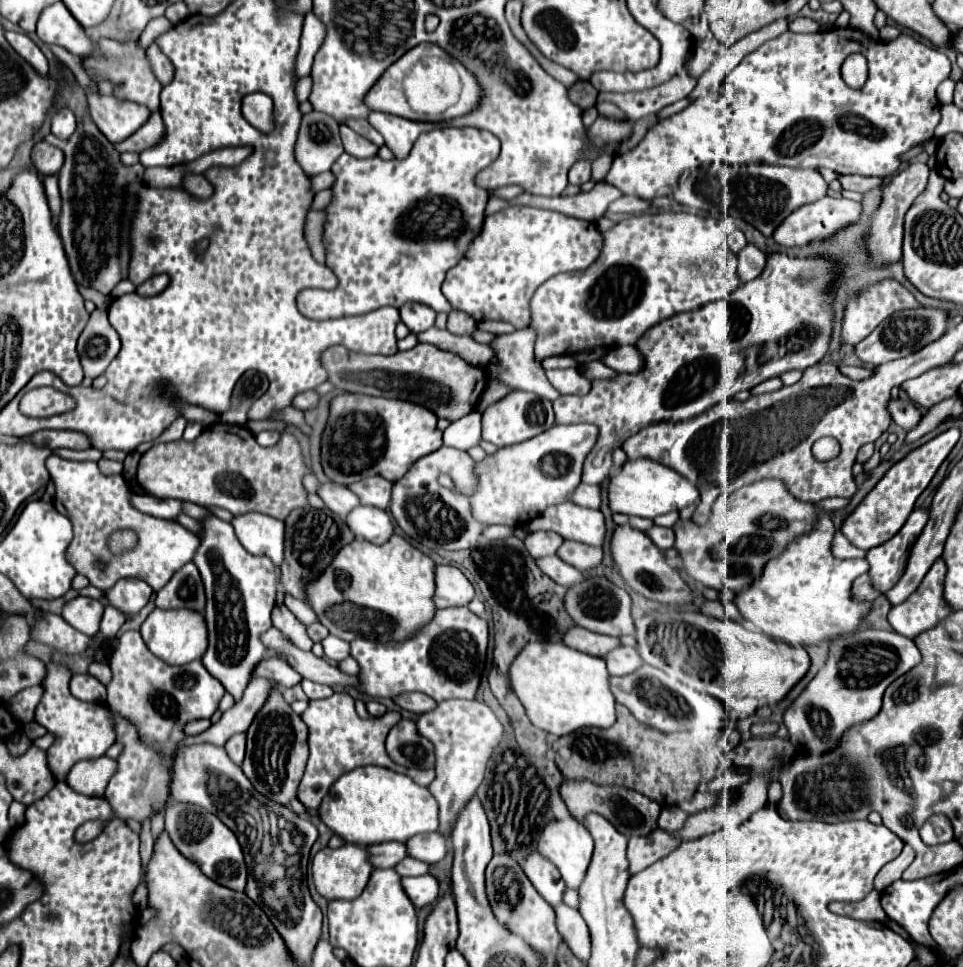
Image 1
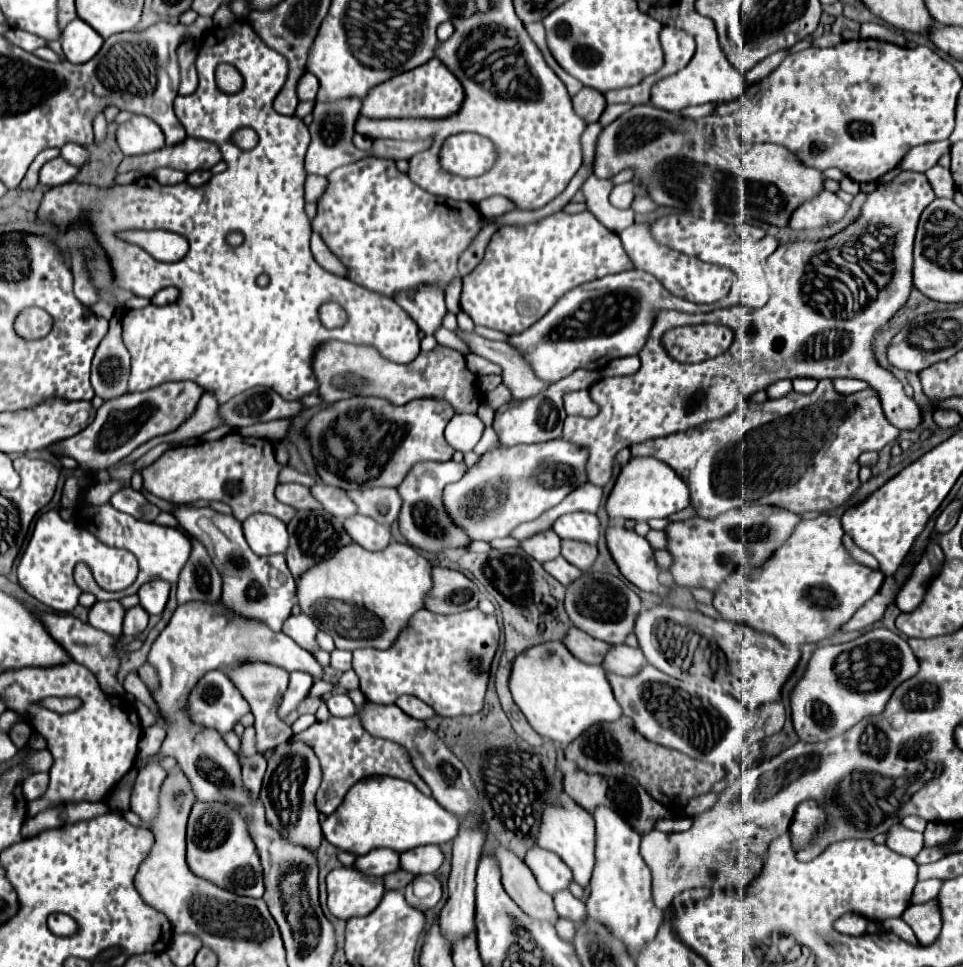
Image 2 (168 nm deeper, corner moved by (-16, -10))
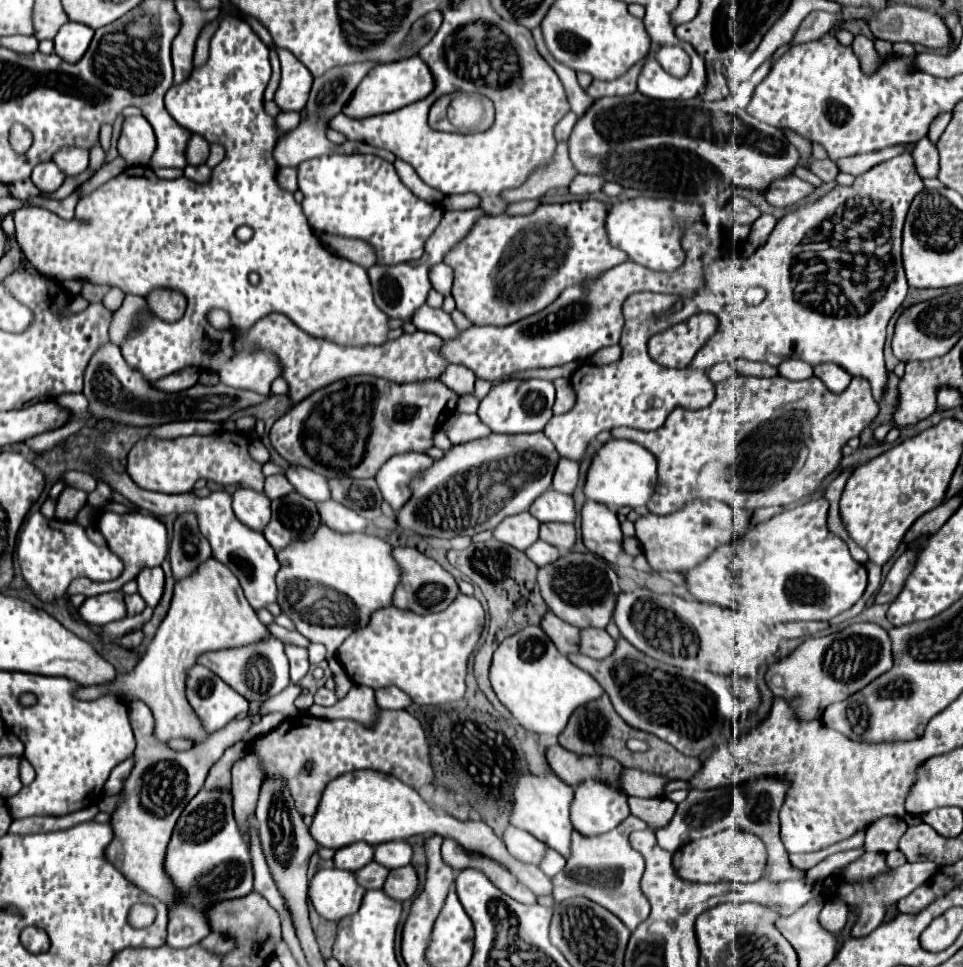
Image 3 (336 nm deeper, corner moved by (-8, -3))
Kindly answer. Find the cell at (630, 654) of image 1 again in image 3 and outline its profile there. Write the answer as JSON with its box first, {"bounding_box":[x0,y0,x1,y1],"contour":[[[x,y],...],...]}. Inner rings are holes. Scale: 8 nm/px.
{"bounding_box":[580,626,616,660],"contour":[[[592,626],[580,630],[580,654],[602,660],[608,654],[612,654],[614,648],[616,648],[616,640],[612,640],[606,630]]]}

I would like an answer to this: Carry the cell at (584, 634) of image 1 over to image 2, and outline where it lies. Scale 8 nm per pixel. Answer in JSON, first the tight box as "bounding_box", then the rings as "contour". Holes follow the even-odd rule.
{"bounding_box":[564,627,612,663],"contour":[[[572,627],[568,631],[568,637],[564,639],[564,645],[570,649],[570,653],[574,657],[578,657],[580,661],[584,663],[602,663],[604,661],[604,655],[610,651],[612,645],[604,643],[604,641],[598,641],[594,637],[590,637],[588,633]]]}

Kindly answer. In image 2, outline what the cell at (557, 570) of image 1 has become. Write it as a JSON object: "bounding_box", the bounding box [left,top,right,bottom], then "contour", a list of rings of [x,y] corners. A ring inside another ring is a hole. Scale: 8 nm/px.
{"bounding_box":[544,557,582,585],"contour":[[[558,557],[556,561],[546,561],[546,563],[544,563],[544,569],[546,569],[554,579],[558,579],[562,585],[570,585],[572,581],[576,581],[576,579],[582,575],[582,571],[576,569],[574,565],[570,565],[564,557]]]}

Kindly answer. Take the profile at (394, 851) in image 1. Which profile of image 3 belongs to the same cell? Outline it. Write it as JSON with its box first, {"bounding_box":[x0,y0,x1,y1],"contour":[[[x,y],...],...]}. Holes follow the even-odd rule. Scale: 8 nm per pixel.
{"bounding_box":[334,842,374,872],"contour":[[[356,842],[352,846],[344,846],[336,850],[334,866],[356,872],[360,870],[360,866],[366,866],[368,862],[372,862],[372,854],[374,854],[372,846],[364,846],[364,842]]]}

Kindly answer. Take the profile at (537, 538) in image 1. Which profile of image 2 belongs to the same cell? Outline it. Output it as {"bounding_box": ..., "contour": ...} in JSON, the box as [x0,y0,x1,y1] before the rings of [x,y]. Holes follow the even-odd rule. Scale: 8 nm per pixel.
{"bounding_box":[522,531,562,563],"contour":[[[544,531],[544,533],[538,533],[538,535],[522,541],[522,547],[530,557],[534,557],[540,563],[546,563],[550,559],[560,557],[562,539],[552,531]]]}

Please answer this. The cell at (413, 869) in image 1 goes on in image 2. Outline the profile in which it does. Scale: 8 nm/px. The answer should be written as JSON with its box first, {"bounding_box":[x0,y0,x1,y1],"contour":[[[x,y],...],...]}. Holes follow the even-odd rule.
{"bounding_box":[384,869,416,891],"contour":[[[400,869],[400,873],[390,873],[390,875],[384,877],[384,881],[386,881],[386,889],[400,889],[400,891],[402,891],[408,883],[412,883],[414,877],[416,877],[414,873],[404,871],[404,869]]]}

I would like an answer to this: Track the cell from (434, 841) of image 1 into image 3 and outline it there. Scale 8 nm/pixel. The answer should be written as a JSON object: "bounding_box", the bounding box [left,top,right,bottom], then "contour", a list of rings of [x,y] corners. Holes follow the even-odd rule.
{"bounding_box":[374,840,412,868],"contour":[[[404,840],[384,842],[380,846],[374,846],[374,860],[386,868],[400,868],[410,864],[412,860],[412,848]]]}

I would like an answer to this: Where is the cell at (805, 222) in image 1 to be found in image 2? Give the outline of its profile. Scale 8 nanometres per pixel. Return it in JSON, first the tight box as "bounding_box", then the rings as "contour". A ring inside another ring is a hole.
{"bounding_box":[790,191,848,231],"contour":[[[824,191],[814,201],[804,203],[796,209],[796,215],[792,215],[790,219],[790,227],[794,231],[826,227],[830,223],[840,221],[846,215],[846,211],[848,211],[848,205],[838,195]]]}

